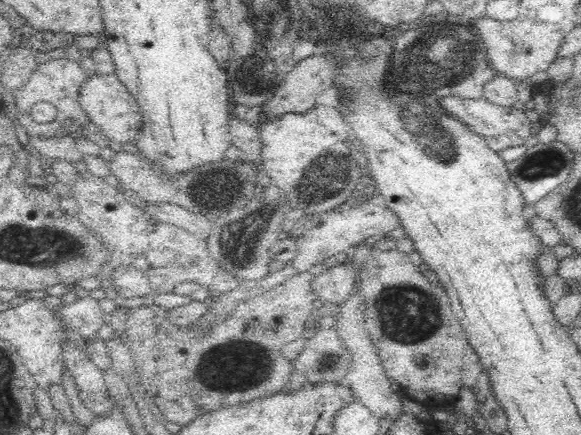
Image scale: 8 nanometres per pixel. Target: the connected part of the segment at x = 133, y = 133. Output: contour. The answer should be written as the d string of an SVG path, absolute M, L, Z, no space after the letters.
M94 74L82 84L79 101L90 121L98 125L103 135L112 140L117 148L126 148L140 135L142 113L136 99L129 94L115 74Z

